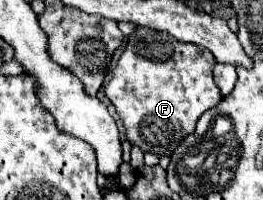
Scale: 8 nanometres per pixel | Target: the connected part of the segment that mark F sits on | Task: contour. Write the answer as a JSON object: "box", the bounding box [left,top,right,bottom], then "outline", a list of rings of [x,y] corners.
{"box":[105,27,223,157],"outline":[[[137,27],[127,37],[113,77],[105,85],[105,95],[121,117],[131,145],[159,157],[171,155],[181,139],[195,131],[197,119],[223,99],[213,81],[213,65],[211,51],[181,43],[169,33]]]}

